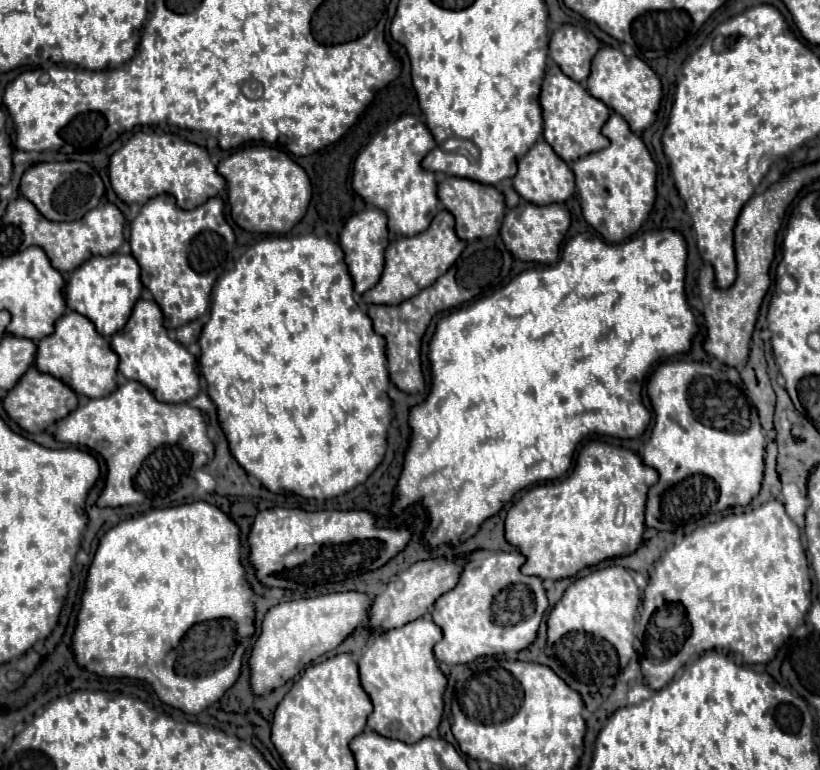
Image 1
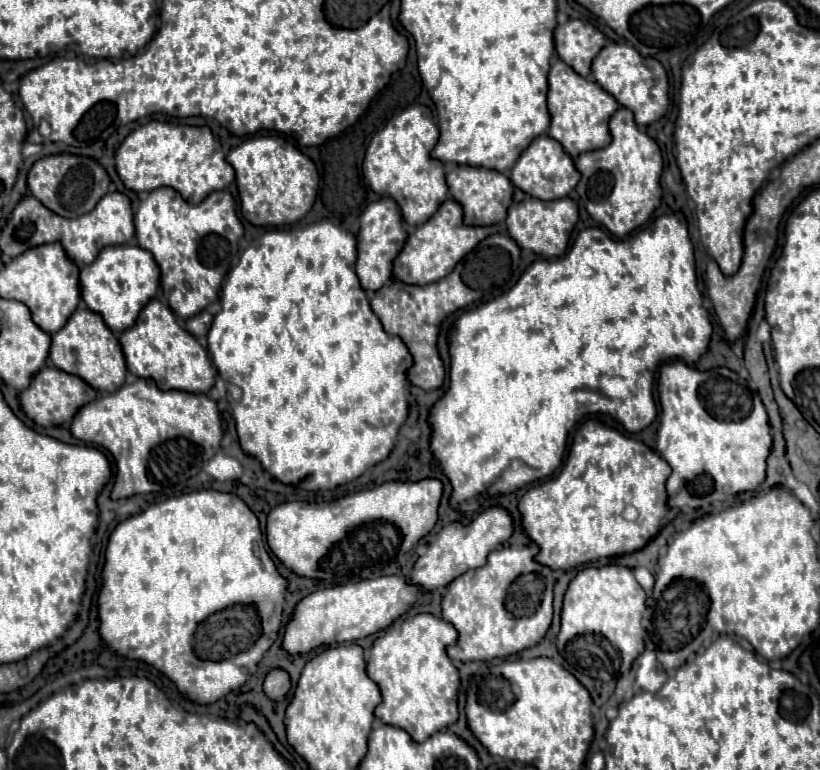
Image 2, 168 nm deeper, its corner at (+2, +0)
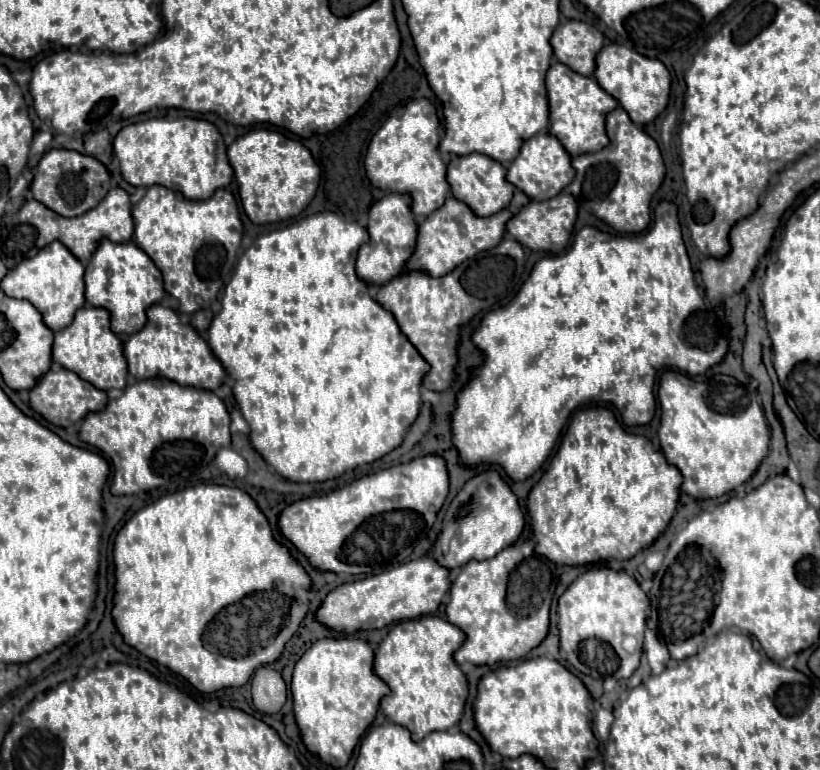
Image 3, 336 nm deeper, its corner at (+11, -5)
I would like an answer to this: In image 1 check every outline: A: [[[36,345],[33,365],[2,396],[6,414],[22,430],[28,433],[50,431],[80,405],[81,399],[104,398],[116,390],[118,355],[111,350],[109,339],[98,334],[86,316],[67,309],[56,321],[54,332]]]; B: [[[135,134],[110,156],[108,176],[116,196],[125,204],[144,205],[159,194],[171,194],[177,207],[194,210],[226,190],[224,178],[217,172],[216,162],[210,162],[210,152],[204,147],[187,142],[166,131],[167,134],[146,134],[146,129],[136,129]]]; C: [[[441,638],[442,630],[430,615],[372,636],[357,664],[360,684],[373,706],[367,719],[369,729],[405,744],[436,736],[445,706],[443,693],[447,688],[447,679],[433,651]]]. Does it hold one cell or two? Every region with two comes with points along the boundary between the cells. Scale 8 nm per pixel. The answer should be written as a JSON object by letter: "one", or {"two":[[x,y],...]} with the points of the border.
{"A":{"two":[[34,364],[39,371],[49,373],[65,383],[80,399]]},"B":"one","C":"one"}

